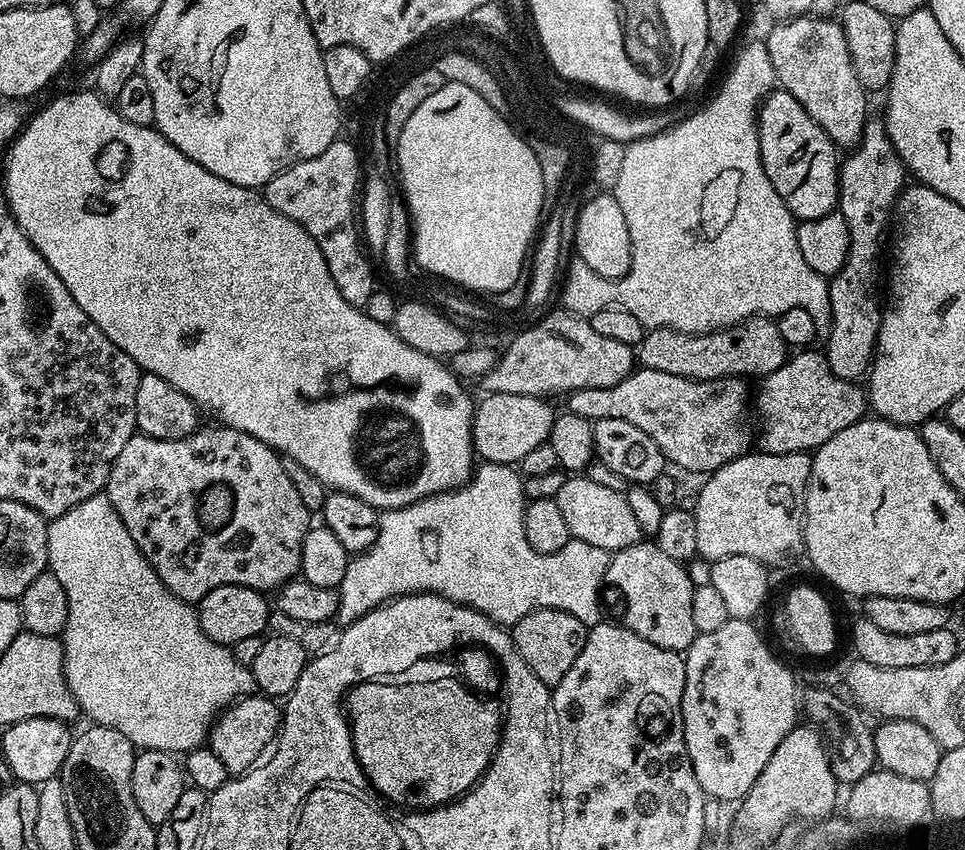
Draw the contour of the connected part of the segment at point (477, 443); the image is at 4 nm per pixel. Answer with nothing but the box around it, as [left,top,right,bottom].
[472,392,554,466]

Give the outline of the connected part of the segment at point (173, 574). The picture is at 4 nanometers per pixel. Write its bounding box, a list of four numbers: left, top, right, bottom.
[106,426,310,602]

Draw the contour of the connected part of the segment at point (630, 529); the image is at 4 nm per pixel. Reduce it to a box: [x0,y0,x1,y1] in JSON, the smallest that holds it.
[554,475,643,552]

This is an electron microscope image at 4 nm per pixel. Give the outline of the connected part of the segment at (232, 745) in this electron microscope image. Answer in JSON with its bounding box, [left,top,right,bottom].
[207,694,281,777]

